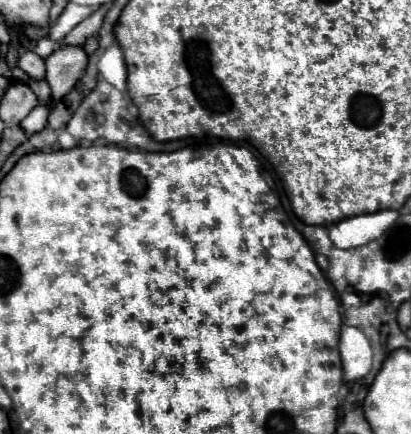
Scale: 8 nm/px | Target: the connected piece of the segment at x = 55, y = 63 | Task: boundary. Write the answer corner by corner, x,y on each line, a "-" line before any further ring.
61,44
47,60
47,82
51,86
51,98
59,102
85,74
89,56
81,46

